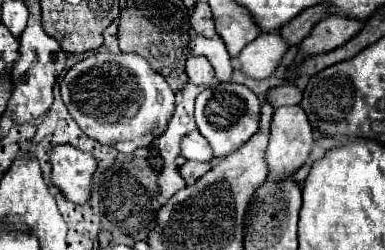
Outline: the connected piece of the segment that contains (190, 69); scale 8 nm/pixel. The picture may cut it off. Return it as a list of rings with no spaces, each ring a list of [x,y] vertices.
[[[205,57],[187,59],[187,77],[195,85],[209,85],[215,79],[215,71]]]

